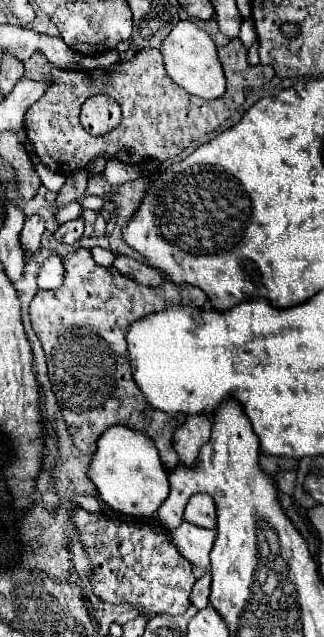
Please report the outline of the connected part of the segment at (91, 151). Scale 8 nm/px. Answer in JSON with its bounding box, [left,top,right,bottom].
[24,40,274,176]

